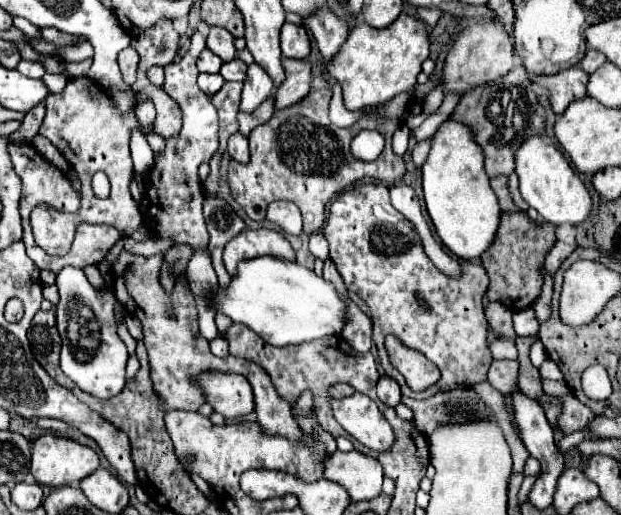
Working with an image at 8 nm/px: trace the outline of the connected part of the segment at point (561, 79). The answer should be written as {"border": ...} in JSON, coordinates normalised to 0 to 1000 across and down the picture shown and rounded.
{"border":[[[921,128],[892,148],[860,148],[857,155],[882,171],[886,202],[892,206],[895,221],[905,221],[921,194],[944,186],[947,144],[934,128]]]}

